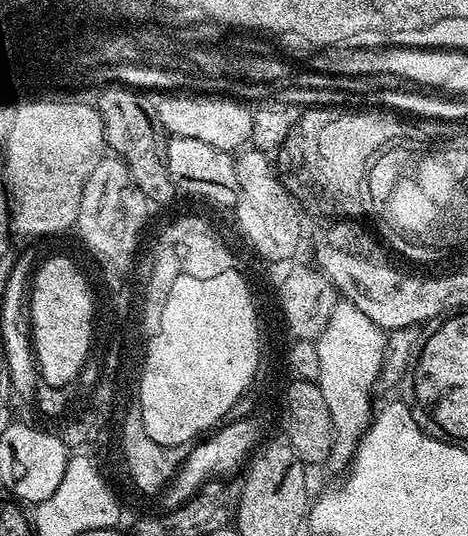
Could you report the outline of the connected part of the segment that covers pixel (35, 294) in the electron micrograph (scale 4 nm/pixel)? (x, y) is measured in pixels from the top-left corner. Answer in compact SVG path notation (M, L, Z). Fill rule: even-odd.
M49 256L44 262L39 262L34 276L30 281L30 336L32 339L32 348L36 355L38 366L38 377L43 384L50 381L68 381L72 373L76 373L76 365L80 365L80 357L84 357L84 348L88 346L88 288L84 286L84 281L80 280L80 273L77 269L72 269L72 265L64 260L55 260Z

